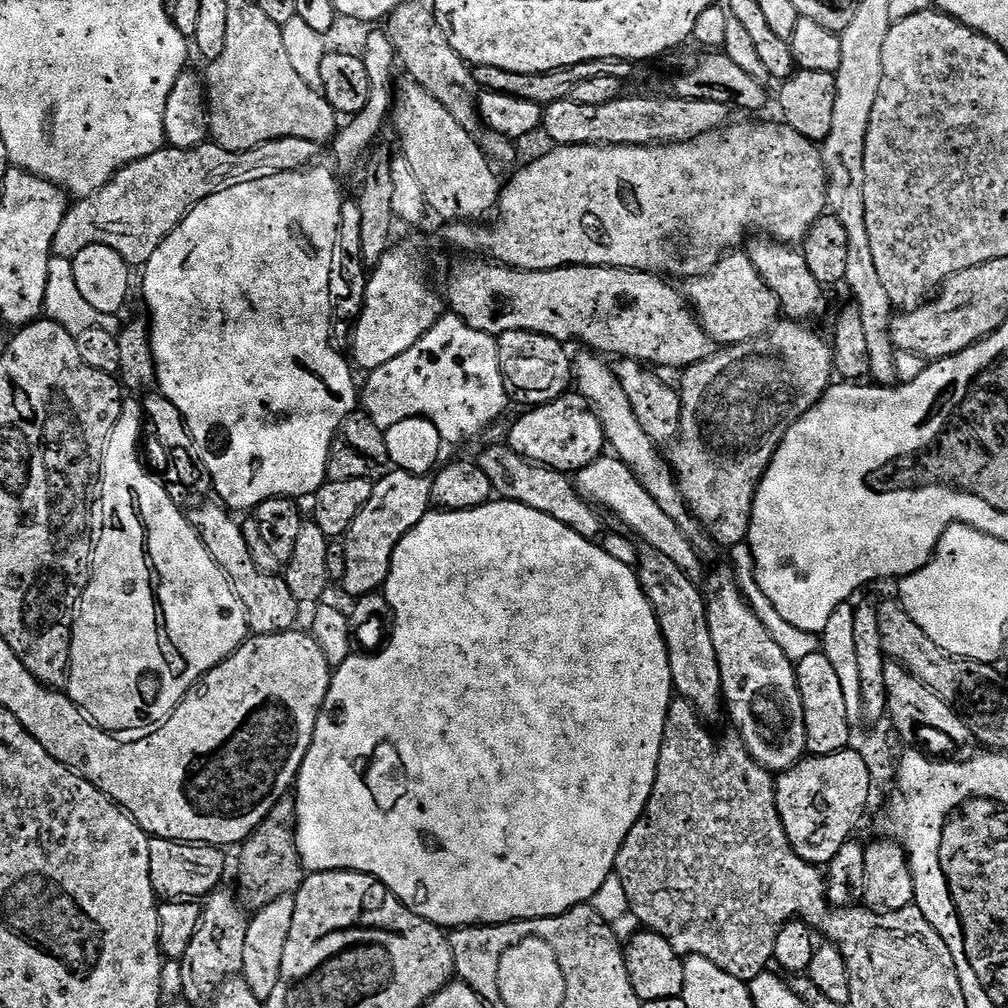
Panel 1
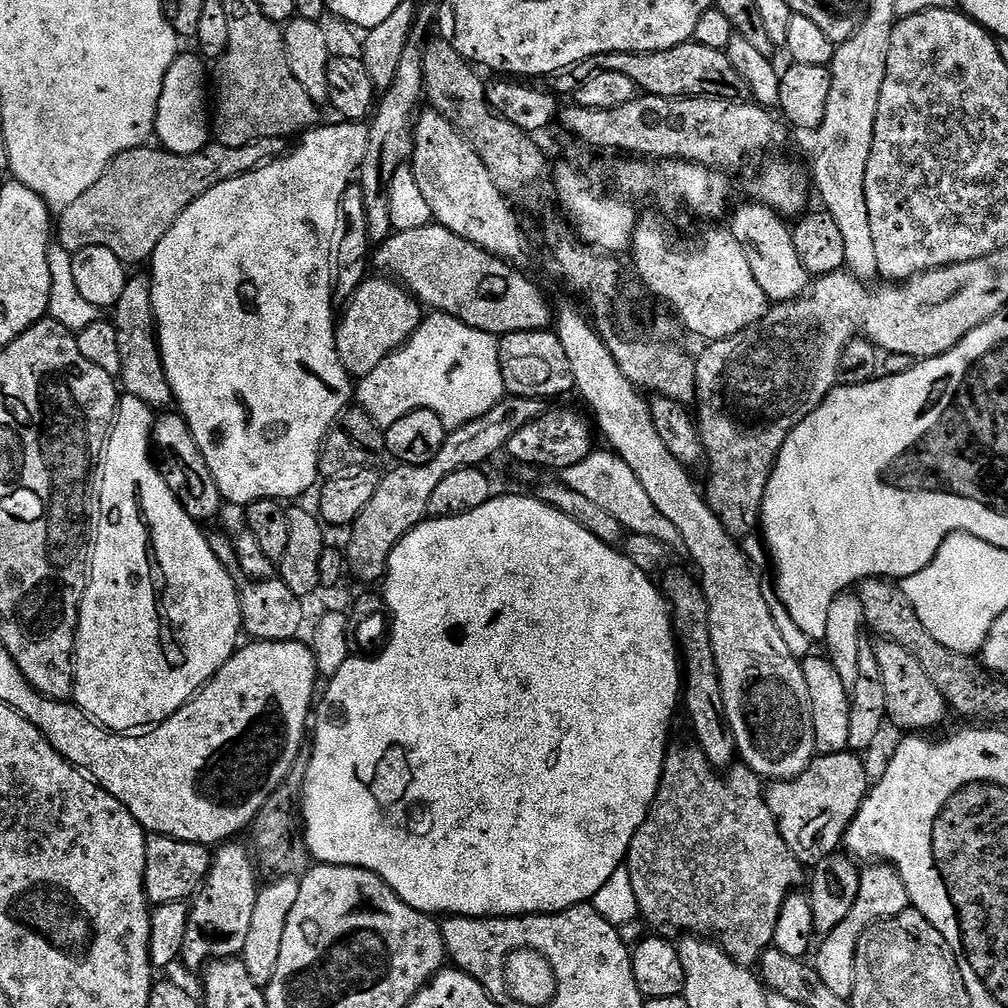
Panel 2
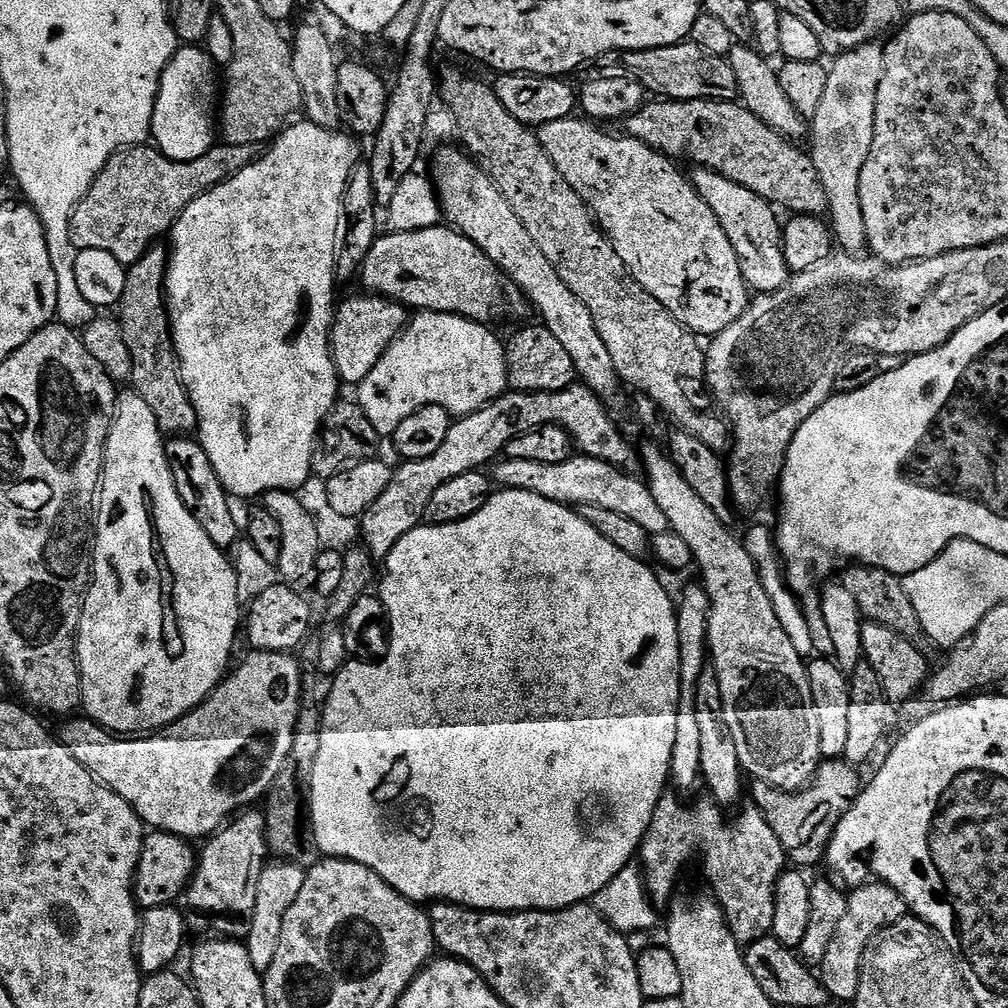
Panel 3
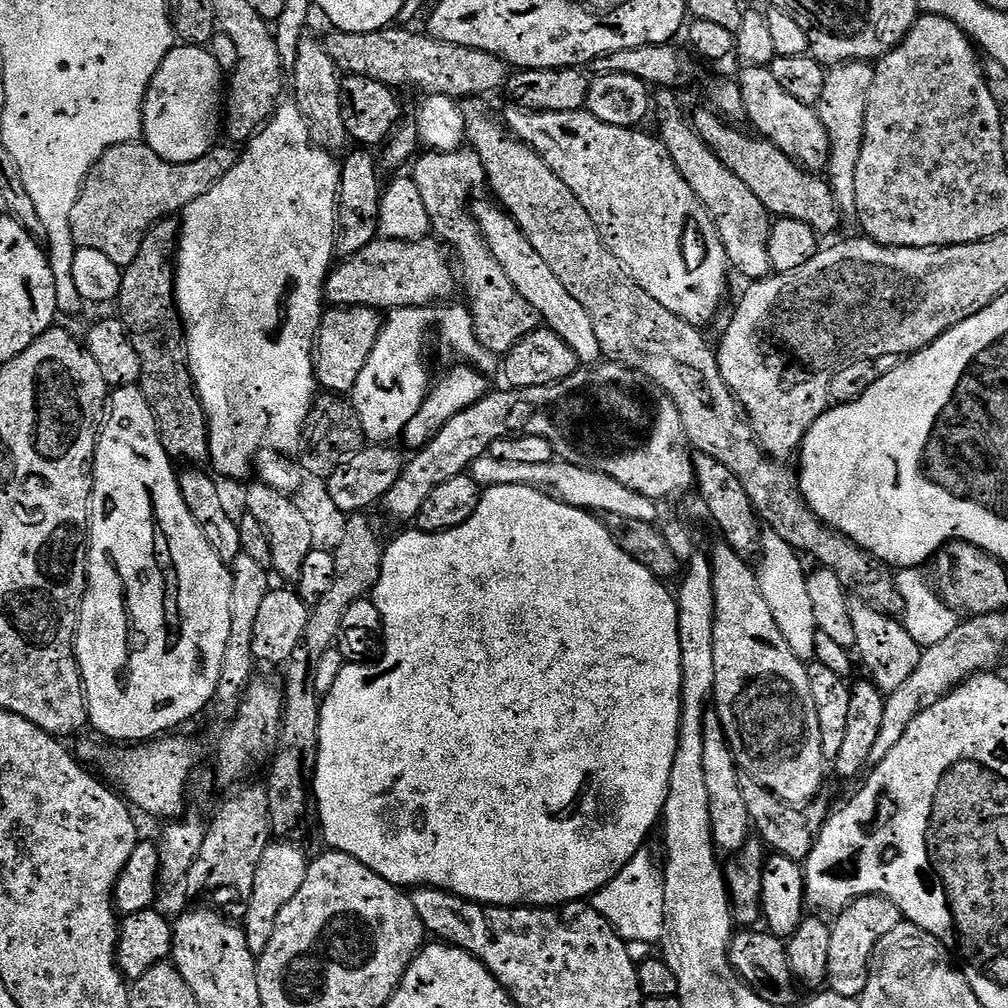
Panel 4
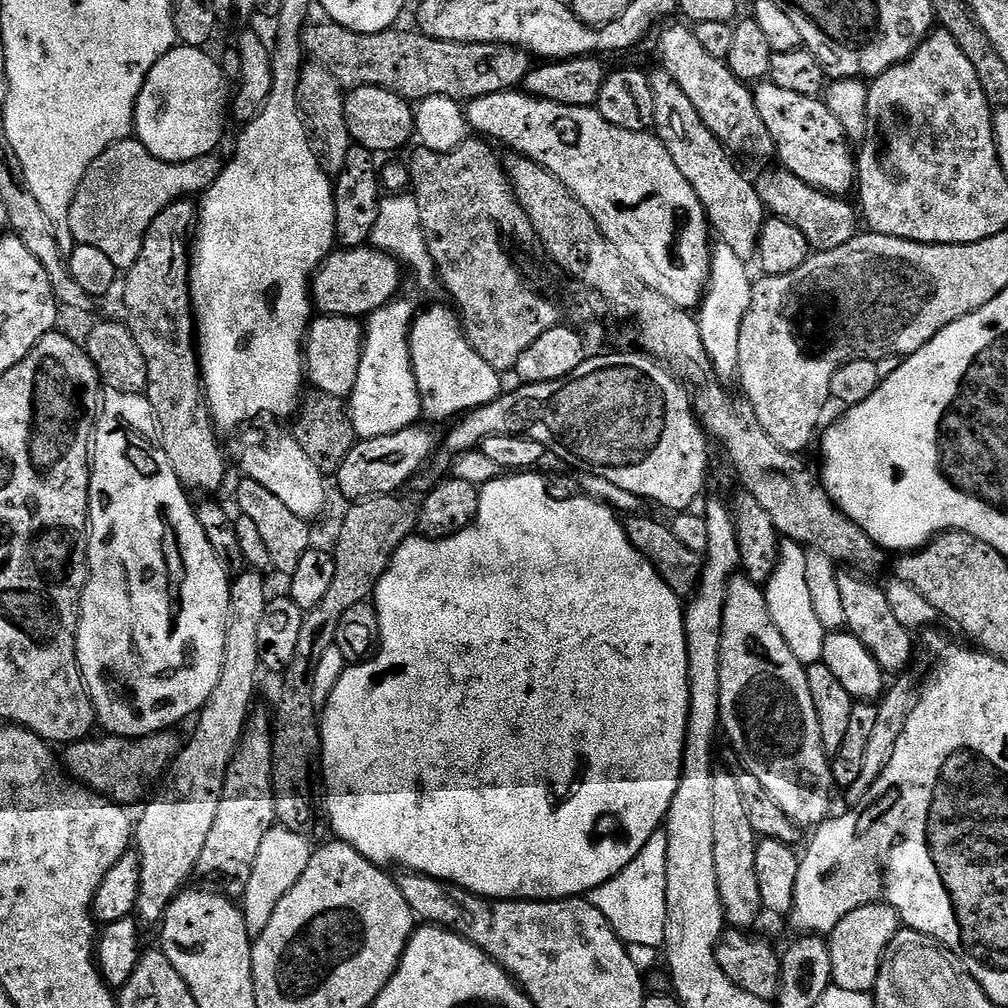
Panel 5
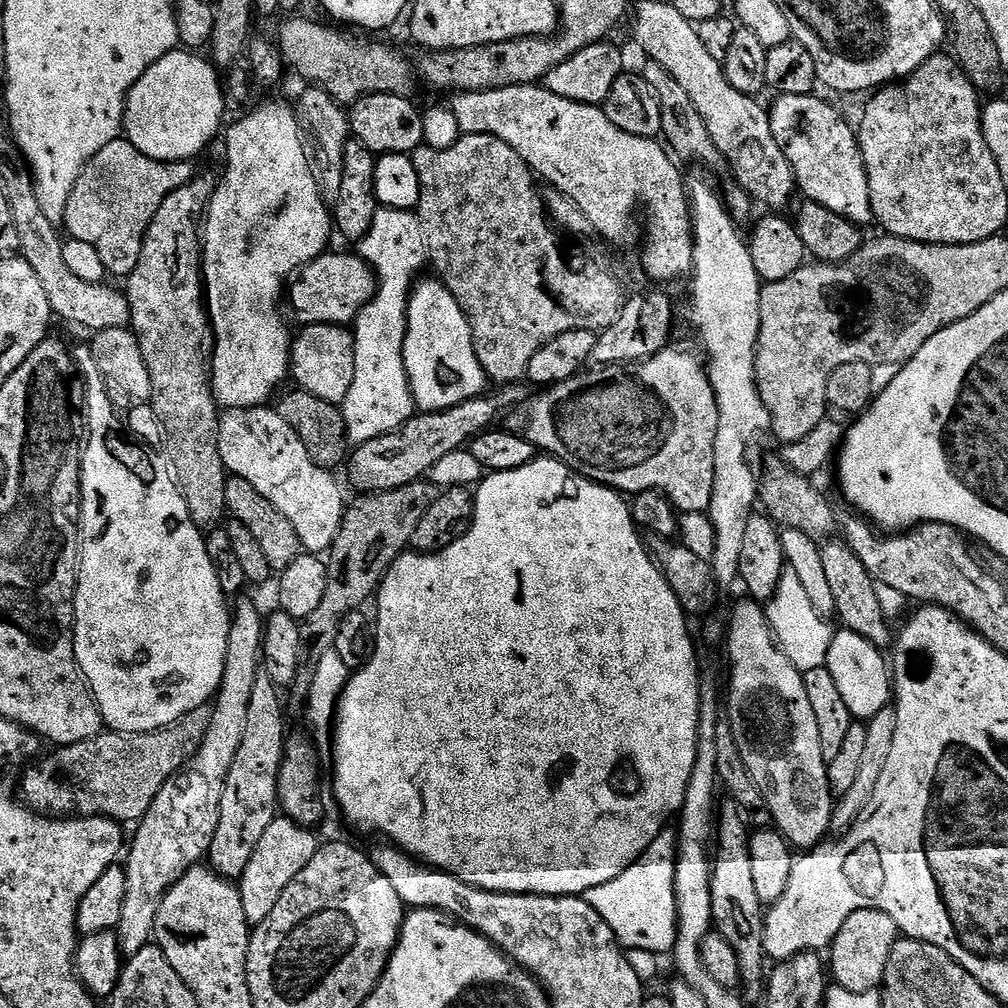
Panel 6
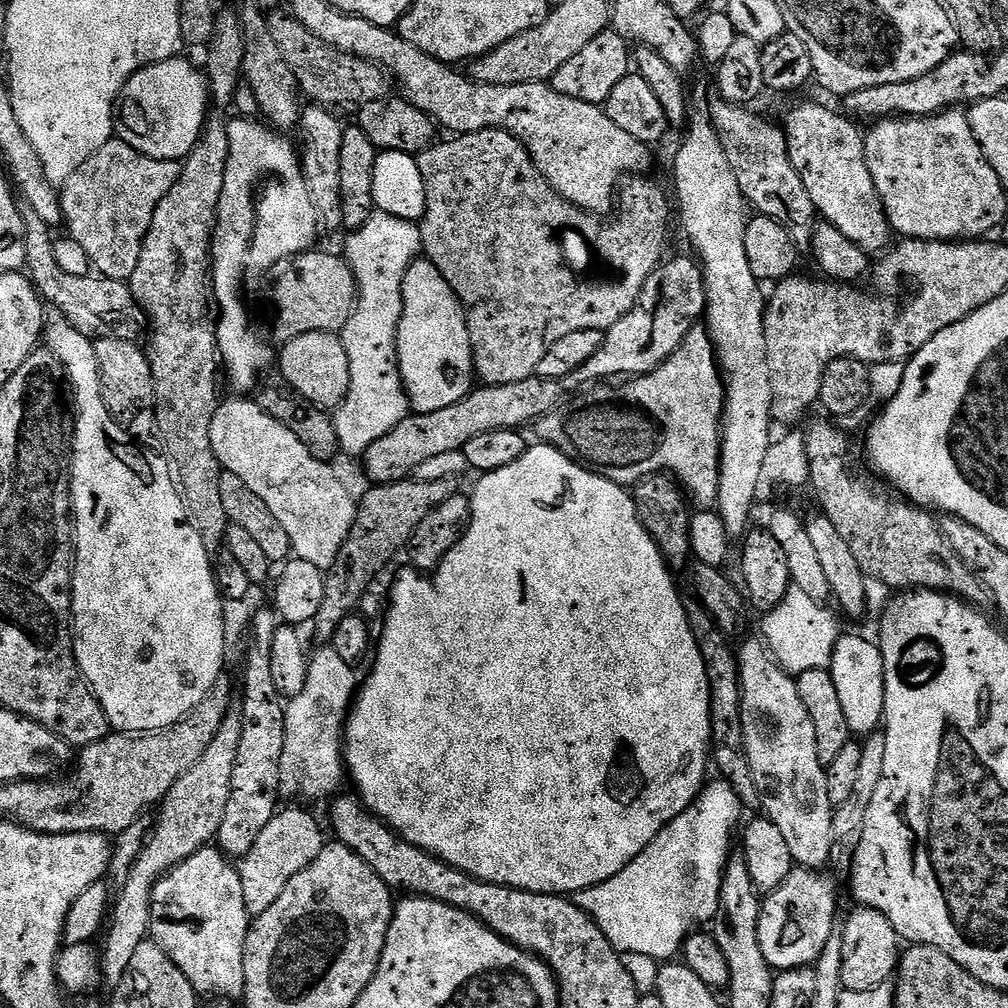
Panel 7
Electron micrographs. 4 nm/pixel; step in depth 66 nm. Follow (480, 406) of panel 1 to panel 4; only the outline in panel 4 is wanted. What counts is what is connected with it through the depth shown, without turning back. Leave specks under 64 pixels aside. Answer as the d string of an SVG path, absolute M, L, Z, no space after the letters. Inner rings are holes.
M429 306L426 308L393 308L387 313L378 334L378 342L374 344L374 350L370 352L370 358L366 358L366 366L362 370L362 374L358 374L358 382L352 387L350 393L351 402L358 414L358 422L362 422L365 437L373 445L388 446L393 443L392 439L395 436L396 439L403 437L406 422L410 422L410 418L414 418L414 414L418 414L422 402L428 397L430 379L428 380L428 364L424 361L424 343L428 340L428 331L431 328L436 328L440 324L441 338L464 359L461 361L475 366L485 374L492 374L495 368L497 371L497 357L481 346L474 330L472 313L468 311L467 307L460 306L457 312L452 312L449 316L442 317L441 320L440 311L439 307Z

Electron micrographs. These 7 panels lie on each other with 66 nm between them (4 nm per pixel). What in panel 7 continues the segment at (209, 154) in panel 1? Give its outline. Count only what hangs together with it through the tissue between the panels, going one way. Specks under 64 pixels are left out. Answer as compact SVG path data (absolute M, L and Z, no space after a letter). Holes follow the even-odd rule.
M113 138L66 178L59 189L63 227L68 228L71 240L86 250L89 265L95 271L97 268L103 279L131 281L154 210L166 198L170 186L178 182L180 169L175 160L150 158L125 140Z

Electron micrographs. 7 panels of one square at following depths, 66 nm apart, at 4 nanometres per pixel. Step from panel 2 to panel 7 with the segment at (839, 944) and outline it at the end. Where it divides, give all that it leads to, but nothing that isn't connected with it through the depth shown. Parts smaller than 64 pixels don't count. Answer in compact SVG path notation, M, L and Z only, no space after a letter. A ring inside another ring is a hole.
M853 907L845 922L840 937L842 938L842 986L844 991L870 990L874 986L882 986L882 982L892 980L898 971L902 955L902 941L897 936L894 926L886 918L886 914L877 908Z

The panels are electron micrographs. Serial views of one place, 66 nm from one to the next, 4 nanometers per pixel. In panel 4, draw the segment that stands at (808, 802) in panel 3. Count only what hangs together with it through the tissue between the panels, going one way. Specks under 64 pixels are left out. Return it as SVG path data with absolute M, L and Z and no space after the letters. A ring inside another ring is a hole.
M741 775L740 785L742 786L742 798L746 798L746 810L750 810L752 827L757 833L760 831L759 839L773 853L797 862L807 860L824 828L826 811L824 812L820 802L813 802L804 807L785 804L773 792L763 788L752 776Z

